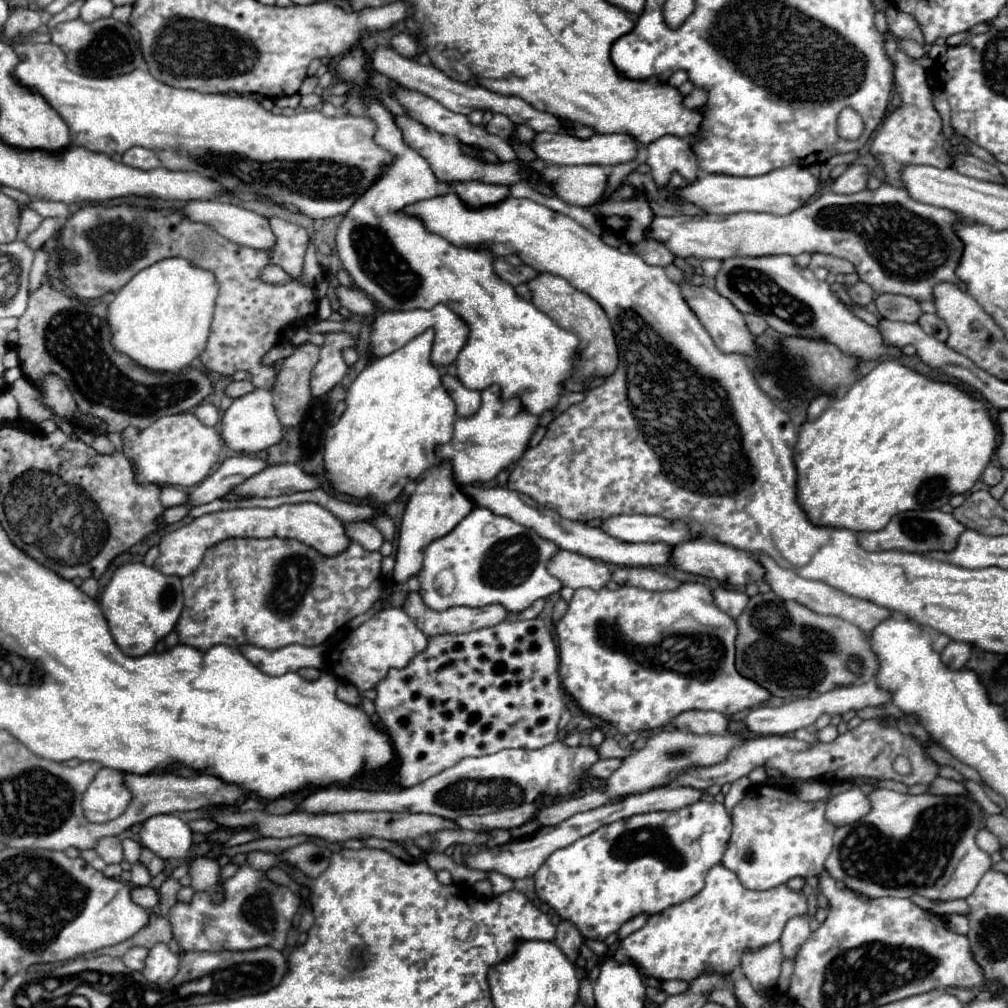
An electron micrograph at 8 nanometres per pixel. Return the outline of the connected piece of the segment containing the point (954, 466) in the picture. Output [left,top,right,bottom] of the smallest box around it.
[794,359,996,531]

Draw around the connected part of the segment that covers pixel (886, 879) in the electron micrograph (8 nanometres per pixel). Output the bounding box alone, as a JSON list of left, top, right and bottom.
[824,789,992,901]

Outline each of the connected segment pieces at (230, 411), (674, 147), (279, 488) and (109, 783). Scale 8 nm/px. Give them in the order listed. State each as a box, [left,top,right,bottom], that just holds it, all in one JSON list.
[[222,389,284,453],[648,135,700,187],[232,463,320,497],[82,767,132,823]]

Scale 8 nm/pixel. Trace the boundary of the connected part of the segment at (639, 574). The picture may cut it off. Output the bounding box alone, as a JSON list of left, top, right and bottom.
[612,567,680,591]

